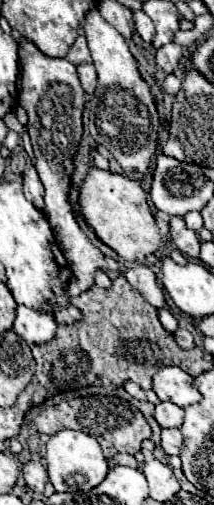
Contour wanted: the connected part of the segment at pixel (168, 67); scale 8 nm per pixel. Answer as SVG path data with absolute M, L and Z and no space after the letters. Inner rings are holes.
M169 42L169 44L161 46L161 48L157 50L157 54L155 54L157 66L163 68L167 74L177 72L181 58L183 58L183 48L181 48L179 44L175 44L175 42Z

